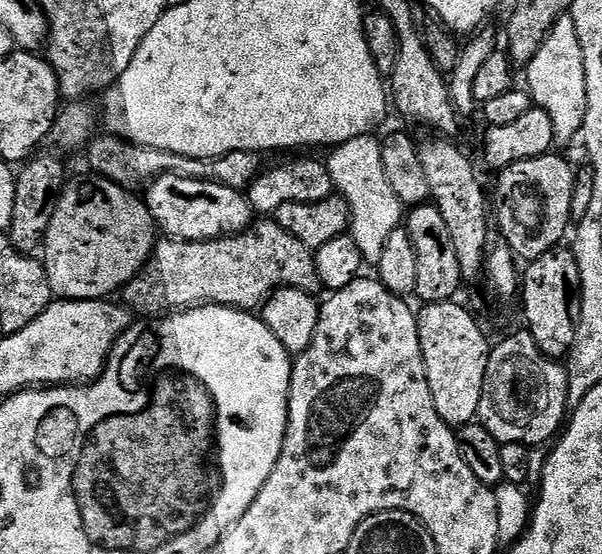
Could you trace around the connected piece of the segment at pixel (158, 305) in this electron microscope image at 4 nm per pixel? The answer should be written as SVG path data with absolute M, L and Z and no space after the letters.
M258 218L245 232L218 240L159 239L142 271L121 289L120 300L131 313L143 312L146 318L196 308L199 304L258 310L275 289L299 288L314 294L322 283L323 277L316 274L312 249L292 238L273 218Z

